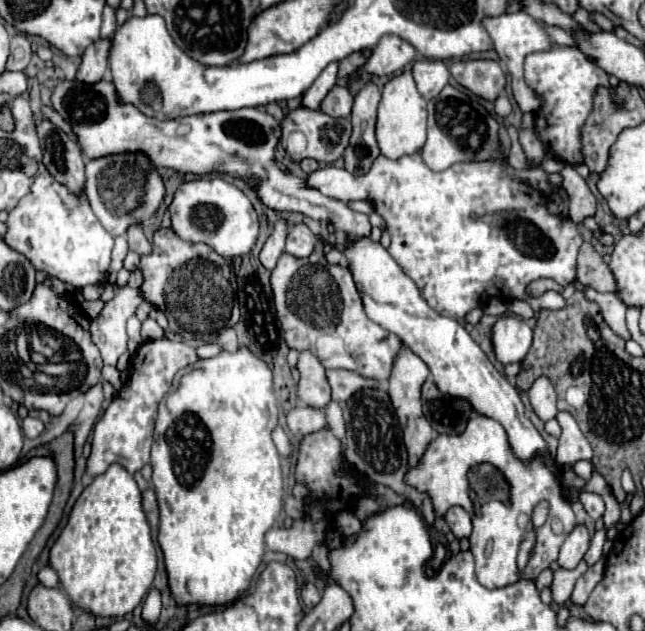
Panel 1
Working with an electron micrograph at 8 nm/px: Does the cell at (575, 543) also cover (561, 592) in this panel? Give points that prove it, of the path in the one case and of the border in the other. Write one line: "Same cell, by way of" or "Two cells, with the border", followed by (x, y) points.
Two cells, with the border (560, 568), (568, 570), (575, 569), (575, 567), (577, 567), (577, 565), (582, 560), (584, 560)

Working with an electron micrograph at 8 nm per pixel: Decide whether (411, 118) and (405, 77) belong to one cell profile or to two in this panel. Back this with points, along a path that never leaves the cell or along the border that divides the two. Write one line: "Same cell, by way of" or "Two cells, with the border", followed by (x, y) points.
Same cell, by way of (402, 109)

